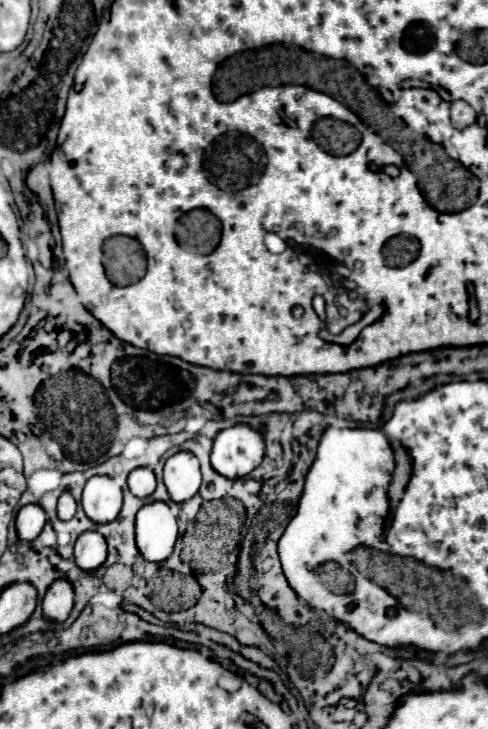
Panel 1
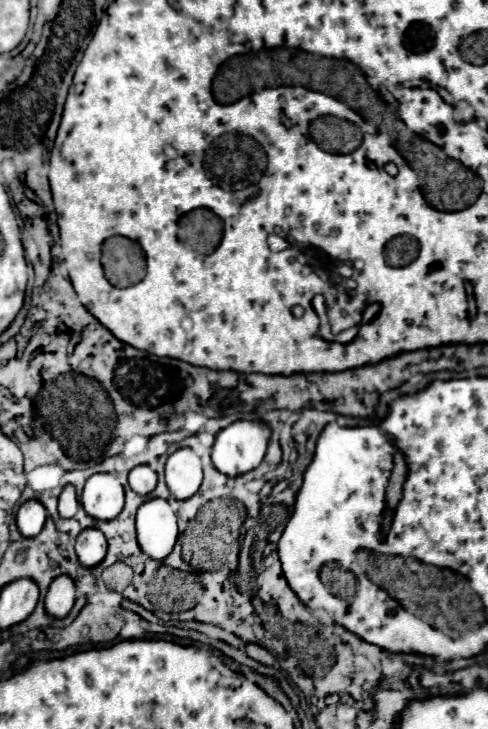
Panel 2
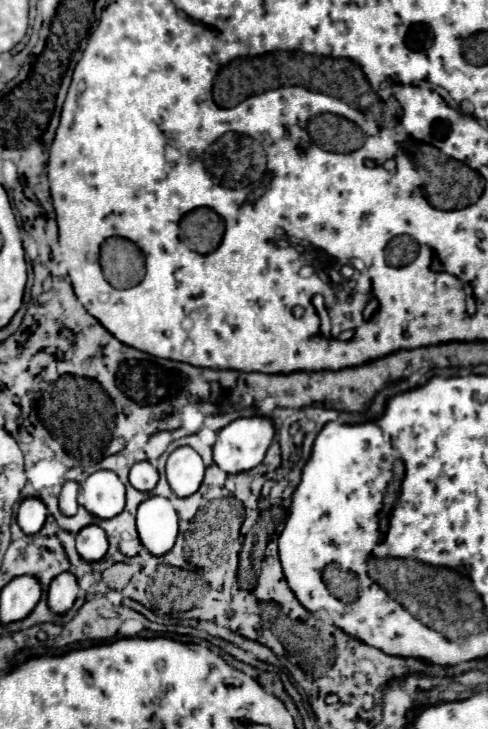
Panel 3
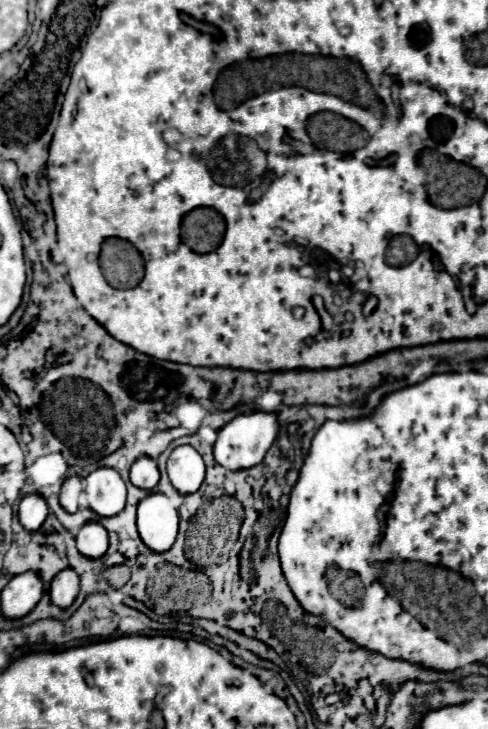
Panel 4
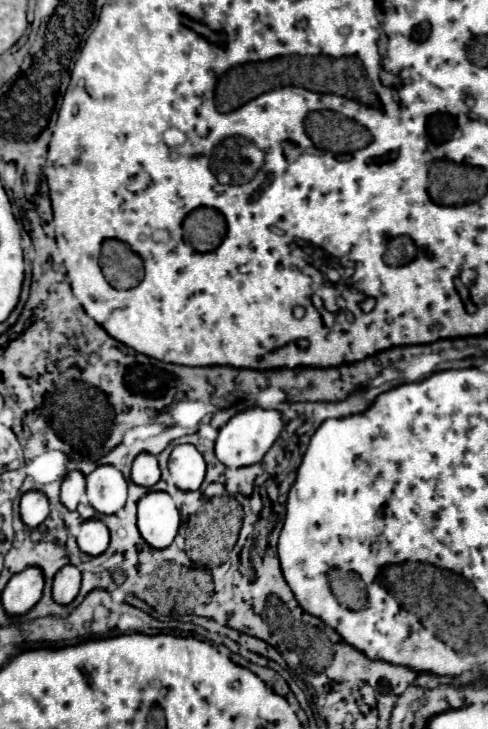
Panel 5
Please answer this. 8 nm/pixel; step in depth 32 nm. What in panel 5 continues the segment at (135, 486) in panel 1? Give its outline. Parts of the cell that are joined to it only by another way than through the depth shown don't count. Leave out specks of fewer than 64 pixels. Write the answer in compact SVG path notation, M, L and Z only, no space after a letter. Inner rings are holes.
M146 452L136 456L134 464L132 464L132 474L130 474L132 482L144 488L152 488L158 480L160 480L160 468L158 468L158 460L156 456L148 456Z

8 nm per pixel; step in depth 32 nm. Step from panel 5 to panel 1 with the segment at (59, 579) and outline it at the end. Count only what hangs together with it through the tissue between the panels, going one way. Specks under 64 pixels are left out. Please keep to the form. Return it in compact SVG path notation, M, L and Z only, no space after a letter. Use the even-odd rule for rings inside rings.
M56 580L42 600L42 614L50 622L64 622L72 610L74 592L68 580Z

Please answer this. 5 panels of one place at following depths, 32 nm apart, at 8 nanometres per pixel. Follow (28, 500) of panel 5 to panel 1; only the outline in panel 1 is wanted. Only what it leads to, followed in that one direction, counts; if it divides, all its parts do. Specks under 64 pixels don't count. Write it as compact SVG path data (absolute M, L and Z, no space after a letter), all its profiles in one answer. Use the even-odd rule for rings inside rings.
M28 504L16 516L16 532L20 542L34 542L46 524L46 514L40 506Z

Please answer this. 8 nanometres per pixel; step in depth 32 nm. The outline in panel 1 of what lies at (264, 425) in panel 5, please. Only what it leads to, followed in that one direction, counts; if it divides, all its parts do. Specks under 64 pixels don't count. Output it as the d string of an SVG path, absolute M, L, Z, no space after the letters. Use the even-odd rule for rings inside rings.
M238 424L218 432L214 438L210 462L224 478L236 480L248 476L264 458L264 436L250 426Z

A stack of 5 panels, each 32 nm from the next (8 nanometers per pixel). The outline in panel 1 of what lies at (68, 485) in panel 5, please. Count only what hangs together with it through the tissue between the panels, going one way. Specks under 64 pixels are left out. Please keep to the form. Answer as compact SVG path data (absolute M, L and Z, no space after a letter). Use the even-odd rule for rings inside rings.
M62 492L58 500L58 518L60 520L70 520L76 514L76 502L72 500L70 492Z

